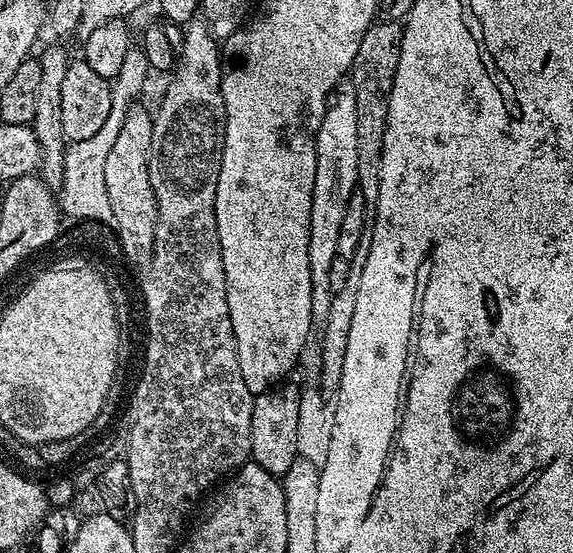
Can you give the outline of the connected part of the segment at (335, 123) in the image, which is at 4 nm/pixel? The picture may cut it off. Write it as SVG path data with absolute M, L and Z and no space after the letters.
M350 81L340 82L327 103L327 111L315 137L315 159L317 168L309 212L309 268L313 280L313 319L323 320L329 312L332 297L329 268L334 258L339 256L337 236L341 236L341 220L345 220L345 208L358 187L357 96Z

